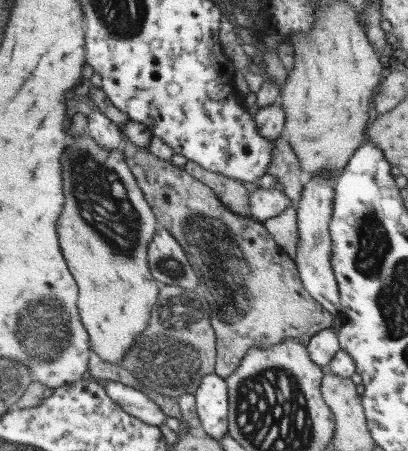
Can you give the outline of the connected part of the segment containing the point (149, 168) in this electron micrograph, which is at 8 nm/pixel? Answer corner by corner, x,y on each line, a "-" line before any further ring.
124,138
123,147
125,148
125,156
127,162
129,163
131,170
134,171
134,175
138,178
139,184
143,189
146,199
151,205
151,208
154,210
154,213
158,217
159,226
162,229
170,230
171,234
180,242
182,247
185,249
186,255
190,260
190,263
193,265
193,268
196,270
197,276
201,279
201,291
204,292
206,300
213,302
208,305
212,310
211,320
214,322
214,327
217,334
217,347
218,347
218,360
216,365
216,373
221,376
221,378
226,379
228,376
231,376
241,360
245,358
247,351
253,347
270,347
277,345
280,342
286,340
287,337
295,337
299,339
304,345
309,344
311,337
314,337
315,334
325,330
333,324
333,314
325,310
324,306
312,297
312,294
304,286
302,281
302,275
298,269
298,263
295,262
295,259
287,254
285,250
279,246
279,243
274,239
274,236
270,233
263,224
259,223
257,219
247,218
242,214
237,214
233,210
229,210
222,199
218,197
218,194
210,187
207,186
207,183
201,182
199,179
196,179
194,175
190,173
185,167
177,167
170,163
169,160
159,159
157,156
149,153
148,148
142,148
142,146
137,146
133,144
128,138

